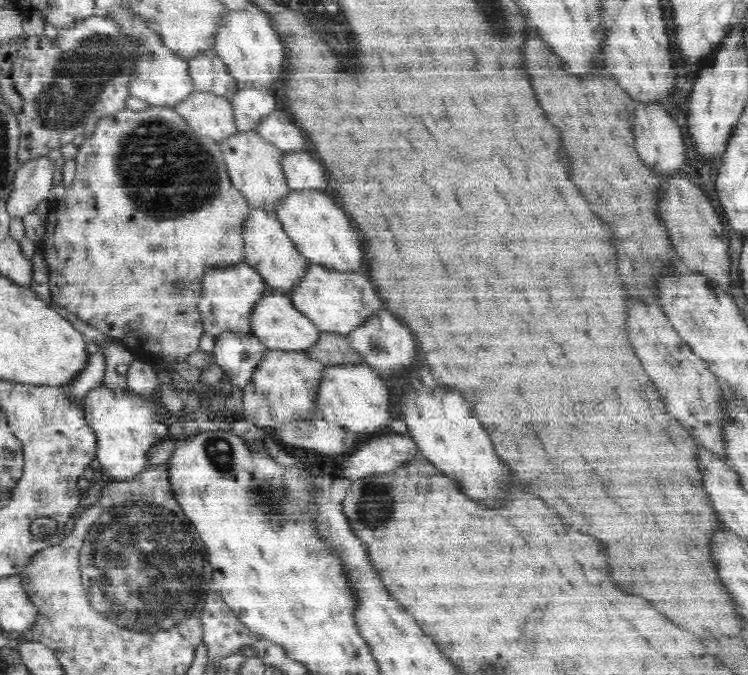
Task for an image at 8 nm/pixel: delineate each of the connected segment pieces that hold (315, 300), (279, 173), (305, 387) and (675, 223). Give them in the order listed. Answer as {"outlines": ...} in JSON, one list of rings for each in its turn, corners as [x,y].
{"outlines":[[[[312,263],[304,279],[290,296],[294,306],[301,310],[316,326],[327,333],[348,335],[384,310],[384,302],[368,276],[325,269]]],[[[239,132],[220,144],[233,186],[250,201],[253,209],[276,214],[277,208],[294,191],[288,186],[283,169],[285,153],[257,132]]],[[[269,349],[243,389],[243,414],[246,420],[260,428],[281,429],[292,423],[313,424],[312,416],[321,417],[318,396],[325,372],[323,362],[309,357],[304,351],[278,351]]],[[[686,177],[667,180],[662,189],[662,214],[670,229],[674,246],[685,270],[698,274],[713,288],[732,294],[732,272],[730,271],[730,226],[715,198],[708,198],[706,192]]]]}

